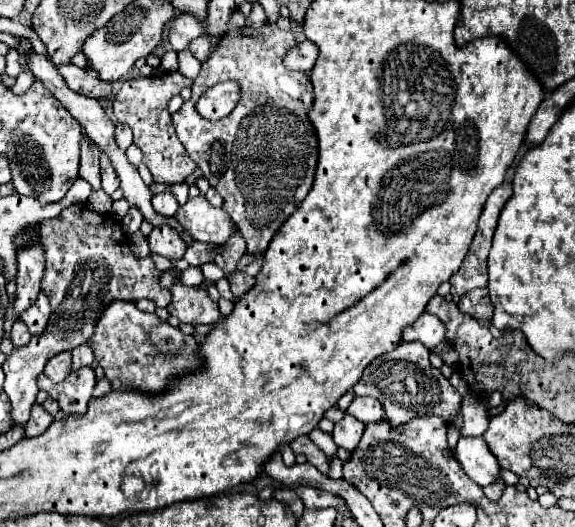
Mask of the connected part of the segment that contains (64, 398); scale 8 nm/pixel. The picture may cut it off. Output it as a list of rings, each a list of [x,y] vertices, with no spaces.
[[[82,367],[56,385],[44,373],[37,378],[38,389],[50,393],[50,397],[56,399],[60,409],[66,413],[84,413],[88,401],[92,399],[94,385],[96,375],[92,367]]]

